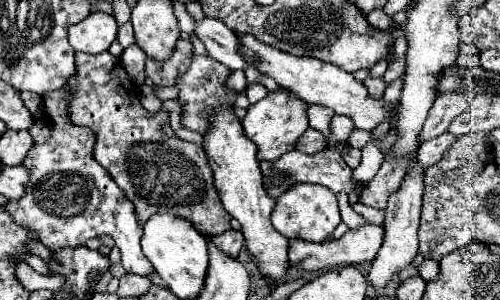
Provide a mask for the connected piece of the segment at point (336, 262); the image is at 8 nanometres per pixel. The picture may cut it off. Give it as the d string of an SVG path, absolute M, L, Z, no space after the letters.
M366 224L362 228L348 230L340 238L330 238L330 240L324 240L318 244L294 238L294 240L290 240L290 248L288 248L288 264L292 268L300 268L306 272L320 272L320 270L330 270L330 268L338 268L338 266L372 262L376 252L382 246L382 238L384 238L382 226L376 226L376 224Z

